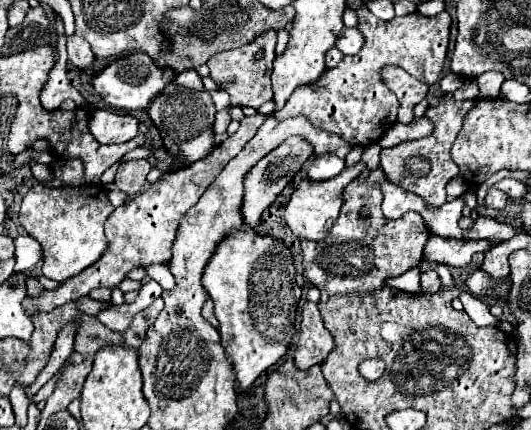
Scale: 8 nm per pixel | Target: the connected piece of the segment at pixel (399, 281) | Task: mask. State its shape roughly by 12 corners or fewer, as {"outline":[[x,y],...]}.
{"outline":[[418,267],[406,271],[400,277],[388,281],[390,287],[420,291]]}

